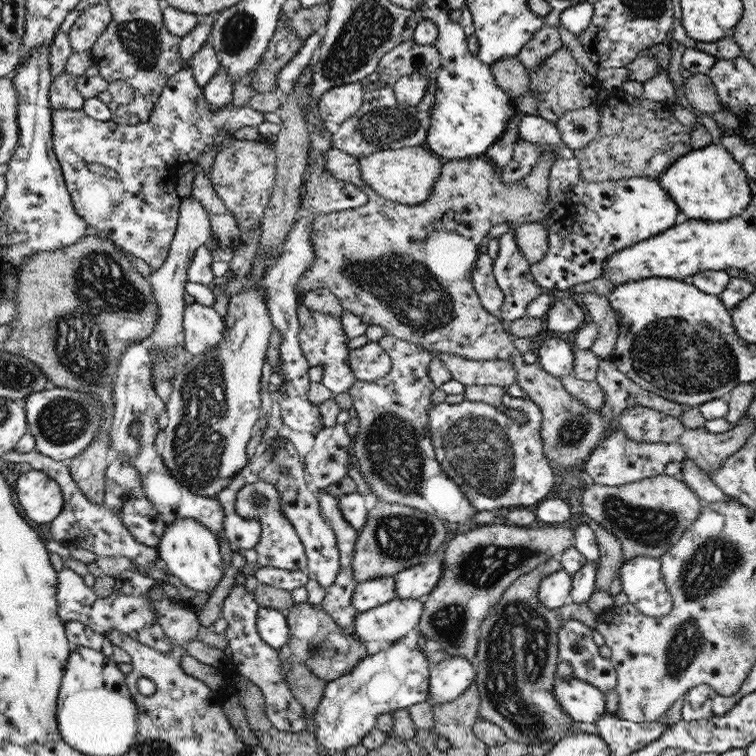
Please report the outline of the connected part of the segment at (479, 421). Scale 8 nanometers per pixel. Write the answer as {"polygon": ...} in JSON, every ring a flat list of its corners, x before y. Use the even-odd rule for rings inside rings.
{"polygon":[[509,394,502,397,502,406,484,405,482,401,464,400,460,404,440,403,428,410,428,425,432,435,435,457,444,473,452,478,476,511,507,512,510,509,541,503,556,488,556,470,544,456,544,440,540,436,542,416,537,404,526,397,516,398],[506,410,524,412,526,422,519,424]]}

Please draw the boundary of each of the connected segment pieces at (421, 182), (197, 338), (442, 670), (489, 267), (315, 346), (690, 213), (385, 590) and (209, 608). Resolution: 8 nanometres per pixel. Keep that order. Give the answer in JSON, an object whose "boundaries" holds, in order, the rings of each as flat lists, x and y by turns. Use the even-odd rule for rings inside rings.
{"boundaries":[[[406,146,398,150,376,150,370,156,359,158,360,173,370,188,380,196,407,206,417,206,430,198,432,188,442,172,444,160,426,146]],[[189,301,184,310,184,347,193,356,198,356,211,348,220,344,226,323,224,318,212,307]],[[446,657,429,669,430,704,456,700,472,683,476,683,476,665,466,657]],[[486,251,478,255,471,281,484,310,498,317,500,307,503,305,504,293,496,282,493,274,493,260]],[[304,303,297,304,297,318,300,325,298,331,298,342,310,367,324,366,324,374,321,383,332,391,332,398,346,392,356,380,352,369,350,369,350,349,348,339,342,329,342,321,339,316,324,314,320,311,312,311]],[[722,143,694,149,671,164,658,182,679,206,682,218,720,221,739,216,753,198,748,175]],[[386,575,357,583,353,589,351,602,356,611,362,614,382,604,390,603,396,598,394,575]],[[234,551,231,564,228,566,222,582,216,586,205,608,199,612,198,620,202,626,210,627,221,618,221,609,226,595,230,593,230,587,234,585,238,569,246,566,246,562,246,558,240,554,240,551]]]}

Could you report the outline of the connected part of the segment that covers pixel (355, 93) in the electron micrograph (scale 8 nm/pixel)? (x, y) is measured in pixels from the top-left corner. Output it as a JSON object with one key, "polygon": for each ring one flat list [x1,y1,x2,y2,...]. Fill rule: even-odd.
{"polygon":[[360,82,342,84,326,90,316,110,320,120,333,127,350,120,363,106,364,88]]}

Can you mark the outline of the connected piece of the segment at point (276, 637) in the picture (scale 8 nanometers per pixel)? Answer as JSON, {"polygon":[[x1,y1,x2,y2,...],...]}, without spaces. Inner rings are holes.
{"polygon":[[259,608,257,629,261,639,276,650,286,648,291,638,291,628,280,611,270,608]]}

